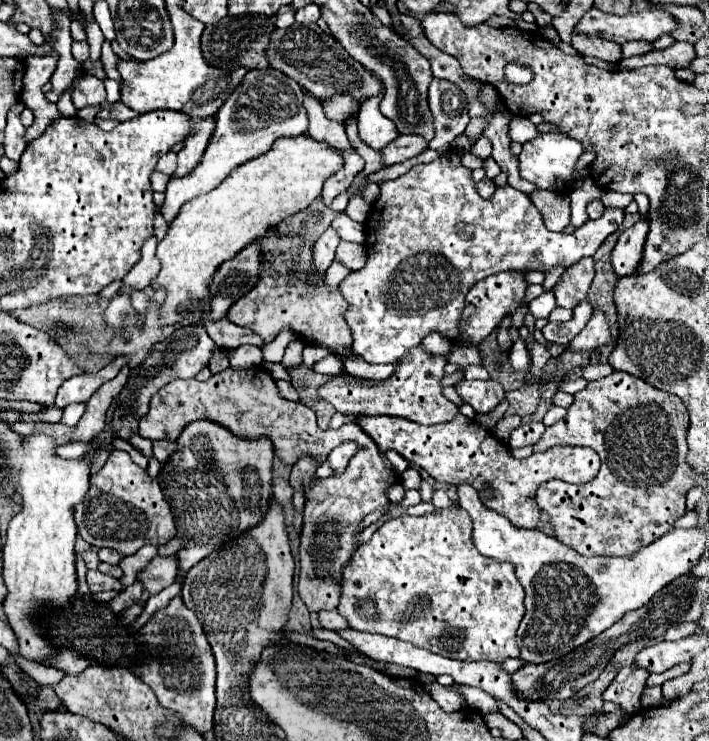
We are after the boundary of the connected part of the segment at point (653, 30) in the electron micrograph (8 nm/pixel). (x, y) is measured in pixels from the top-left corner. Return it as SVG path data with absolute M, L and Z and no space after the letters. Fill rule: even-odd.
M591 8L575 26L575 32L625 44L629 40L653 42L675 28L677 24L673 16L663 10L643 10L627 16L613 16L613 14L603 14L597 8Z

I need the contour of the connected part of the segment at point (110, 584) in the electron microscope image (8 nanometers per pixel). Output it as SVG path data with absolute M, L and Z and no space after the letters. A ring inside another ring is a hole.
M89 570L87 572L87 584L91 588L91 592L101 592L101 590L121 590L123 584L121 580L113 578L113 576L107 576L99 570Z

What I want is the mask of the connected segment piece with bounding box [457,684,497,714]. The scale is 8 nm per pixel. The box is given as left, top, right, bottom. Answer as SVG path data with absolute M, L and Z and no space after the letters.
M457 684L457 690L463 694L465 702L467 702L473 710L477 710L479 714L489 714L489 712L495 712L495 710L497 710L495 698L491 698L487 692L475 690L473 686L463 686L463 684Z

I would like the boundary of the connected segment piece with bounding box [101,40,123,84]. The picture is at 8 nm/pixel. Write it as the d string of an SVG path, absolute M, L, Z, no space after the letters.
M105 40L101 49L101 61L103 63L105 73L108 78L113 79L121 84L123 80L121 80L121 76L117 73L116 69L119 60L120 59L111 48L111 42Z

